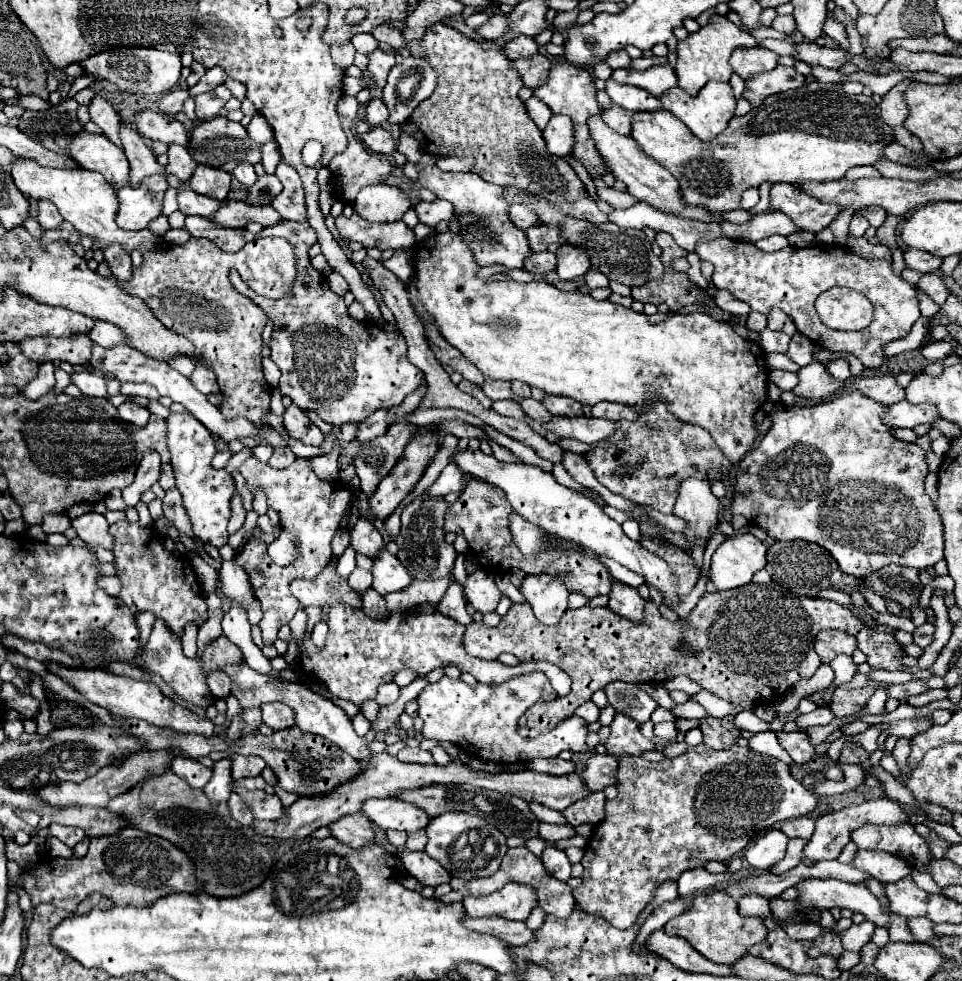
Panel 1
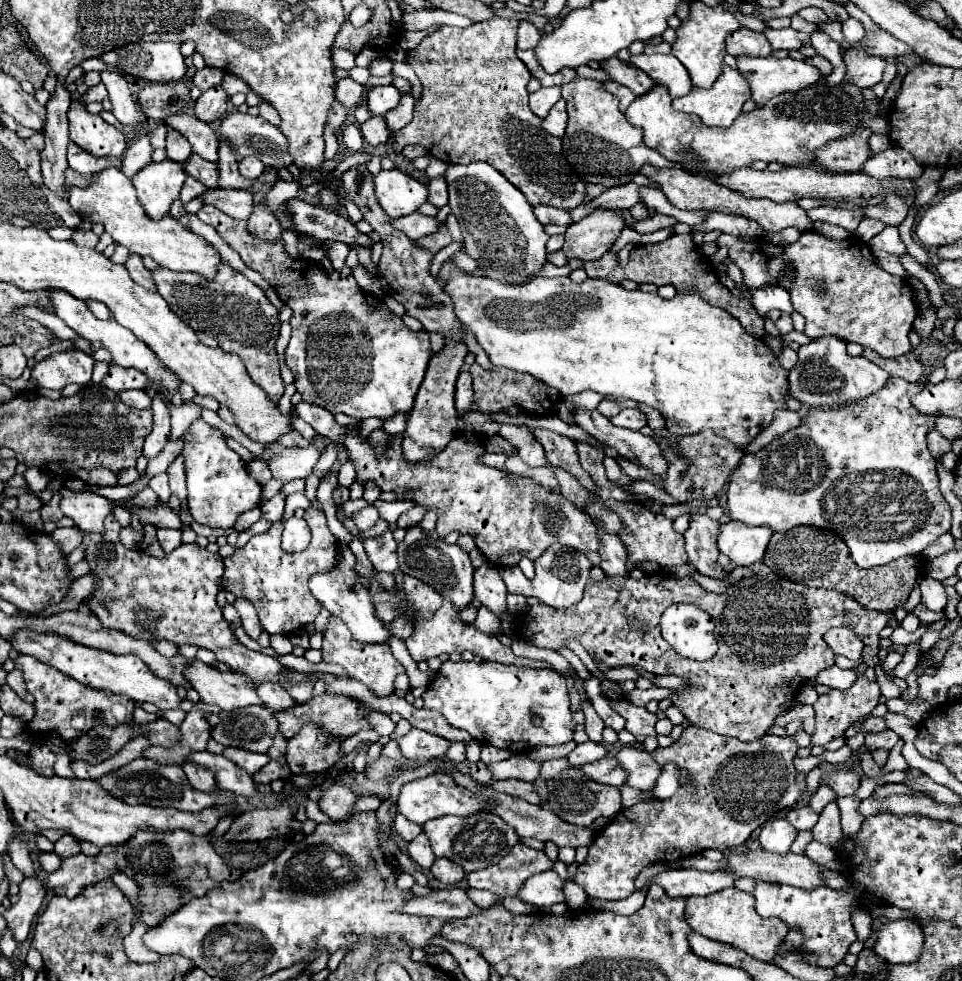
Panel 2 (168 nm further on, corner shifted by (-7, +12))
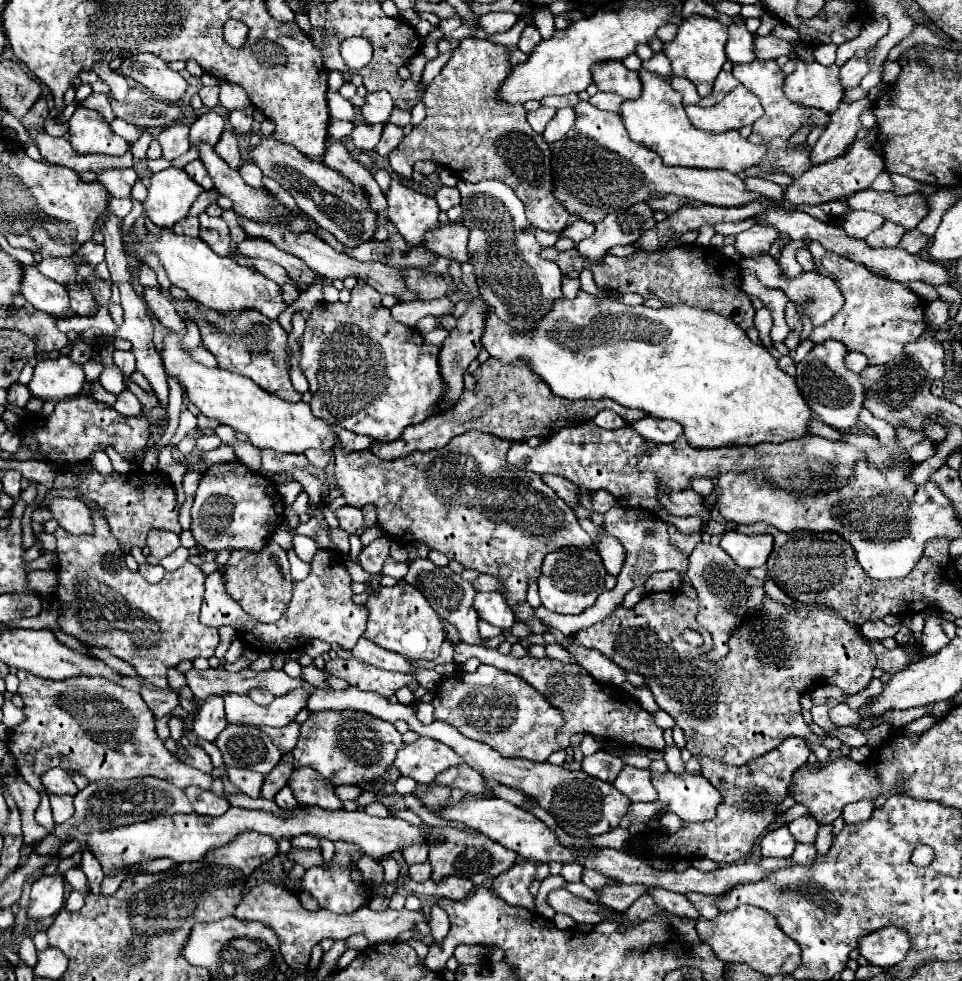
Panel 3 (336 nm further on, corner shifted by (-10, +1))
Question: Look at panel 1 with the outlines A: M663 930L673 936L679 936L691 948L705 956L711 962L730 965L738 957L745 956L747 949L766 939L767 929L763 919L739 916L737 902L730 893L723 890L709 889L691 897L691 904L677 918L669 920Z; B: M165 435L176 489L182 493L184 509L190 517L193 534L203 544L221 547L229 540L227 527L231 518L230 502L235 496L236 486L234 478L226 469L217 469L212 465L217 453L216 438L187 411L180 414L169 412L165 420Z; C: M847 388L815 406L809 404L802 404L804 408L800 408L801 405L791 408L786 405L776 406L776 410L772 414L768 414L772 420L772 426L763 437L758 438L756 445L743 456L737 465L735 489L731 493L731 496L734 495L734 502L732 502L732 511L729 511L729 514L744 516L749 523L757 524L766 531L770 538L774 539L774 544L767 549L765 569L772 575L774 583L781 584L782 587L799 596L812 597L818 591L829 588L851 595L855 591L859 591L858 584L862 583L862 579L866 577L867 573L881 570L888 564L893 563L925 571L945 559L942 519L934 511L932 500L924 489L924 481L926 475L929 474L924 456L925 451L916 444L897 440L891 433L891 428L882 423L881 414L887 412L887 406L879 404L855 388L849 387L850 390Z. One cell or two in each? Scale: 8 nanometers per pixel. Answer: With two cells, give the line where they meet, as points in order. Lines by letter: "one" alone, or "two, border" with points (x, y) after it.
A: one
B: one
C: two, border (775, 541), (799, 538), (816, 543), (831, 555), (843, 571), (857, 576), (861, 580)

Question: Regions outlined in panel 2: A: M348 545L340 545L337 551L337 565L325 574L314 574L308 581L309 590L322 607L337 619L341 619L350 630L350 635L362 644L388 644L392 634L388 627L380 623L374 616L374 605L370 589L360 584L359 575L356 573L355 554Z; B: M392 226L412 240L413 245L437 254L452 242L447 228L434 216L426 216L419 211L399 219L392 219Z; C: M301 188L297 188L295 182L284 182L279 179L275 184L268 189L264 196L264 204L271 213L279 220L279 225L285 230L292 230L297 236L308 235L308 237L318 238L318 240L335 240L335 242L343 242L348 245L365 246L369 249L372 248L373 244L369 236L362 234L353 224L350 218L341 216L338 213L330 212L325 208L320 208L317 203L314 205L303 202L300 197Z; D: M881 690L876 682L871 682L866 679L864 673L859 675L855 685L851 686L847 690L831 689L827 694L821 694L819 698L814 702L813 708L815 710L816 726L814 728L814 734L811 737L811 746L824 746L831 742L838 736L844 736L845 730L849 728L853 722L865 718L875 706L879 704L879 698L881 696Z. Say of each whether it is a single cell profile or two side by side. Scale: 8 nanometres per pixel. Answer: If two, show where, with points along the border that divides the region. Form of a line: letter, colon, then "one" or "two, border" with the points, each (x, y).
A: one
B: two, border (443, 226), (435, 233), (424, 235), (412, 241)
C: two, border (299, 197), (294, 198), (287, 205), (287, 210), (290, 220), (302, 234)
D: one

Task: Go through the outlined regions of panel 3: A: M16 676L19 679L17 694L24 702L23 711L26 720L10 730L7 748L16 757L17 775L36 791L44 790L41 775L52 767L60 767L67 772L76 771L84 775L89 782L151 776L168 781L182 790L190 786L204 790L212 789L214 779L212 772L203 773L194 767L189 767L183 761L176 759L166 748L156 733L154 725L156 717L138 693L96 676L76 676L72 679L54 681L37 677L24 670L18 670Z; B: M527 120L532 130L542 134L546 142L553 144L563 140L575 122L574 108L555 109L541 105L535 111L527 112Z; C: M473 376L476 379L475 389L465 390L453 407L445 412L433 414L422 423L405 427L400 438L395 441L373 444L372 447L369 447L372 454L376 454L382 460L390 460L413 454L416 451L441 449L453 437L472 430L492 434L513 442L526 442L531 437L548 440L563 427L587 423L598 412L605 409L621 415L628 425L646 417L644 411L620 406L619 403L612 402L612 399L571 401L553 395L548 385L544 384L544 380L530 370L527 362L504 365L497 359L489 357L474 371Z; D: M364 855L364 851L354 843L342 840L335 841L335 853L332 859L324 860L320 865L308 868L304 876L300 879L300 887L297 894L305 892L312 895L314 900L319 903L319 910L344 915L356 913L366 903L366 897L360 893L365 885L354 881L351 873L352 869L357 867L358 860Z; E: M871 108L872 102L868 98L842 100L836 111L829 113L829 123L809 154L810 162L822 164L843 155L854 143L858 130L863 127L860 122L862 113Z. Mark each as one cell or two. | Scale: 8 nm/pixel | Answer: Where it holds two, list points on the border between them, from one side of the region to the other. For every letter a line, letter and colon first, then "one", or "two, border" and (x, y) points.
A: one
B: two, border (556, 109), (547, 122), (540, 133)
C: one
D: one
E: one

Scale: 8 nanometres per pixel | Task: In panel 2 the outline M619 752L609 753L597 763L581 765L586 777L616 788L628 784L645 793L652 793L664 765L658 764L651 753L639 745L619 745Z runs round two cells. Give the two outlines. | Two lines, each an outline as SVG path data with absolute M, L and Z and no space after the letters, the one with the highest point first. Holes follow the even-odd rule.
M619 745L617 748L619 752L614 752L616 760L629 773L626 784L651 794L664 765L658 764L651 753L639 745Z
M609 753L605 759L601 759L597 763L581 765L579 769L586 777L595 782L616 788L625 786L629 776L613 753Z

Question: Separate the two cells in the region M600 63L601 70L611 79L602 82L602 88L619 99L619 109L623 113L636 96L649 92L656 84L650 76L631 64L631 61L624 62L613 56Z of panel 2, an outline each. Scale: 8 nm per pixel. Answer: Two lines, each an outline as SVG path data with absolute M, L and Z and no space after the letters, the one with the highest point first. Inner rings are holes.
M613 56L600 63L601 70L603 70L611 80L629 88L629 90L635 94L635 97L642 96L646 92L649 92L649 90L653 88L653 85L656 84L650 76L634 64L631 64L631 61L624 62L618 57Z
M614 80L602 82L602 88L619 99L619 109L623 113L627 110L629 104L635 100L635 94L629 88L618 84L618 82L614 82Z

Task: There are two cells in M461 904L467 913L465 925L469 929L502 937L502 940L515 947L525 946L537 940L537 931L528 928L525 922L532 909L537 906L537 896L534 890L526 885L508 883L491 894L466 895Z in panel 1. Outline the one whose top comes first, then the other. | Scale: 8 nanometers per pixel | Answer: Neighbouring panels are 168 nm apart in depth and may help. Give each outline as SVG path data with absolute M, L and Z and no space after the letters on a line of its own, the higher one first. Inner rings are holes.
M508 883L491 894L466 895L461 904L467 916L472 918L499 917L510 921L525 921L537 906L537 896L526 885Z
M466 917L466 927L476 932L490 933L502 937L508 944L520 947L534 943L537 940L537 931L531 930L523 920L505 920L499 917Z

